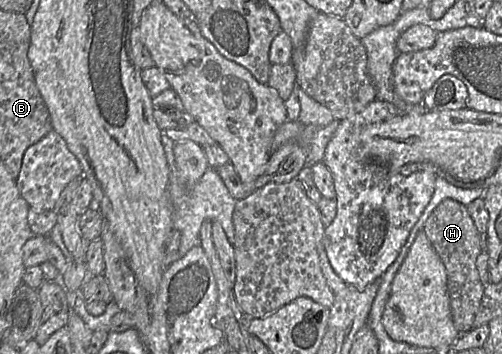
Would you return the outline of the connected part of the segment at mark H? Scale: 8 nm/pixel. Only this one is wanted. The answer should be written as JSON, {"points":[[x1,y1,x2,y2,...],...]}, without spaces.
{"points":[[450,198,433,210,422,229,445,265,454,325,459,334,466,333,473,328,485,290,476,267,476,260,482,252,481,234,467,206]]}

